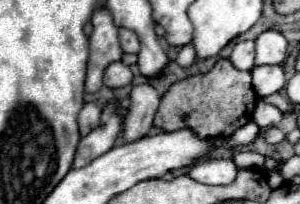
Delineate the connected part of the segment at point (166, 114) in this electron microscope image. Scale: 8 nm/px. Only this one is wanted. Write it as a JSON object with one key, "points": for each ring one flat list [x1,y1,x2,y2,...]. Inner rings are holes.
{"points":[[219,58,209,72,189,76,167,90,155,114,155,126,165,132,189,128,197,134,197,138,229,138,235,130,251,122,255,102,257,94,251,86,251,72,237,70,229,60],[191,102,193,110,205,118,191,118]]}

